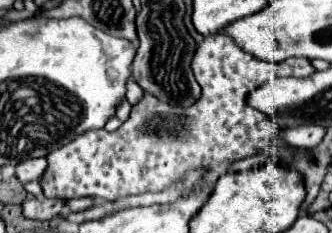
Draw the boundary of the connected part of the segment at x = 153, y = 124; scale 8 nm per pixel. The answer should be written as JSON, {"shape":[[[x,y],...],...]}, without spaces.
{"shape":[[[216,33],[208,35],[198,45],[192,59],[192,71],[202,87],[202,97],[196,105],[178,109],[156,101],[152,95],[144,95],[142,101],[132,107],[130,119],[114,133],[104,129],[88,131],[64,145],[64,149],[48,153],[48,167],[40,177],[44,197],[102,197],[106,201],[116,201],[146,191],[162,191],[170,183],[182,179],[188,169],[196,167],[208,169],[202,183],[214,185],[232,161],[252,157],[270,145],[282,145],[278,141],[280,127],[268,121],[264,113],[248,109],[248,93],[266,83],[272,75],[308,77],[314,73],[314,67],[308,59],[300,57],[276,65],[256,61],[256,57],[236,49],[228,37]]]}

